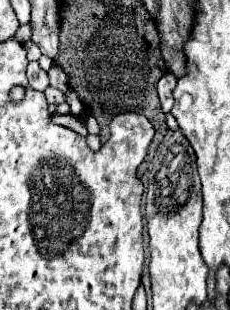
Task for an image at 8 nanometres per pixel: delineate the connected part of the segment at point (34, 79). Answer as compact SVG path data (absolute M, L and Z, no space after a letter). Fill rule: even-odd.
M29 62L29 66L27 66L27 78L29 78L29 86L31 86L33 90L43 92L43 90L49 86L49 76L47 76L47 72L39 66L39 62Z

